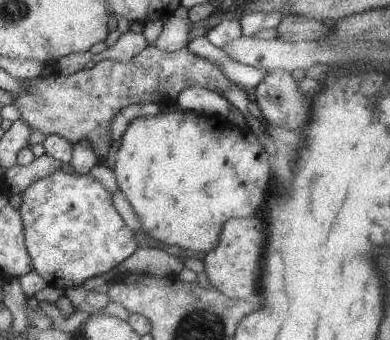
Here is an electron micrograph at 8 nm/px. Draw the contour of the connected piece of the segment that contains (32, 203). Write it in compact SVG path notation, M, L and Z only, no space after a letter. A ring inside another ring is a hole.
M58 169L34 180L18 195L24 245L31 266L54 289L80 286L85 279L118 265L138 246L134 231L114 209L111 193L89 175L63 173Z

